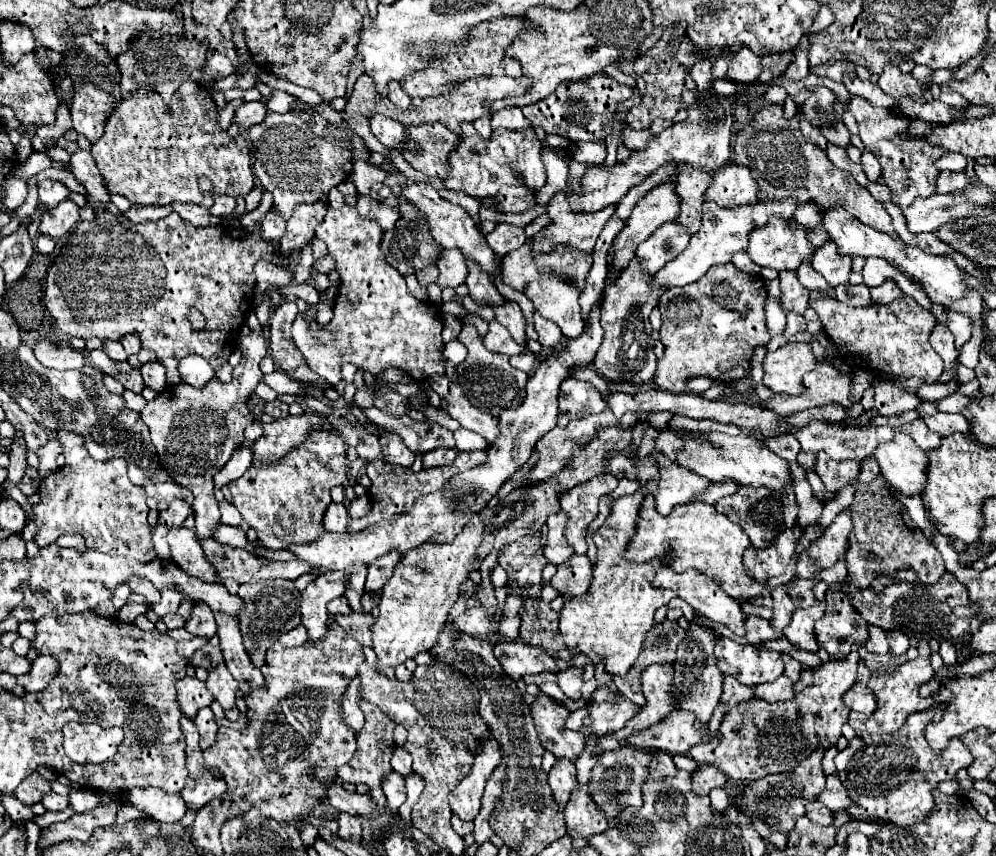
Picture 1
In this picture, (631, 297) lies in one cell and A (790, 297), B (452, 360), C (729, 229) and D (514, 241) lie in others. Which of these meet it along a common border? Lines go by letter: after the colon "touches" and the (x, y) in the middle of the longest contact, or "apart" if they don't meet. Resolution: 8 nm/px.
A: apart
B: apart
C: touches (657, 285)
D: apart

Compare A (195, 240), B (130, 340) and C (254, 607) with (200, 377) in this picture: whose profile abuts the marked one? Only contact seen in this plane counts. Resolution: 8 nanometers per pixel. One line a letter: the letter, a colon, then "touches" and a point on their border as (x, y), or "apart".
A: touches (194, 354)
B: apart
C: apart

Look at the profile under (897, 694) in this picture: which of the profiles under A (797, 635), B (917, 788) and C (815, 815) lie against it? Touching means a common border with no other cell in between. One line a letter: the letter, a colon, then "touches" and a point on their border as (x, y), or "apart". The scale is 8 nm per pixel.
A: apart
B: touches (898, 729)
C: apart

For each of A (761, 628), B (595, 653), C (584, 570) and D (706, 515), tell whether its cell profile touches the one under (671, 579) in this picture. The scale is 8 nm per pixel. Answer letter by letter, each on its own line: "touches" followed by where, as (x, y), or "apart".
A: touches (730, 628)
B: touches (661, 586)
C: apart
D: touches (707, 575)

